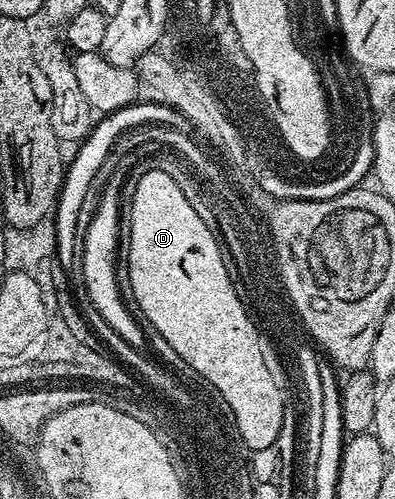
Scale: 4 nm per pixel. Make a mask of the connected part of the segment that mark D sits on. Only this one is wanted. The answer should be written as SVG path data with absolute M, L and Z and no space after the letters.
M160 169L139 178L131 194L131 202L127 207L127 258L135 301L139 309L147 313L151 325L155 325L156 334L171 341L171 349L183 357L190 372L198 371L209 382L210 388L222 391L223 399L235 411L235 421L243 441L252 452L270 446L279 437L280 419L275 414L279 410L279 396L274 382L269 380L265 351L259 349L258 335L253 328L247 327L247 321L243 321L240 314L243 299L238 294L238 284L233 284L235 279L218 236L195 213L182 189L179 189L176 178Z

